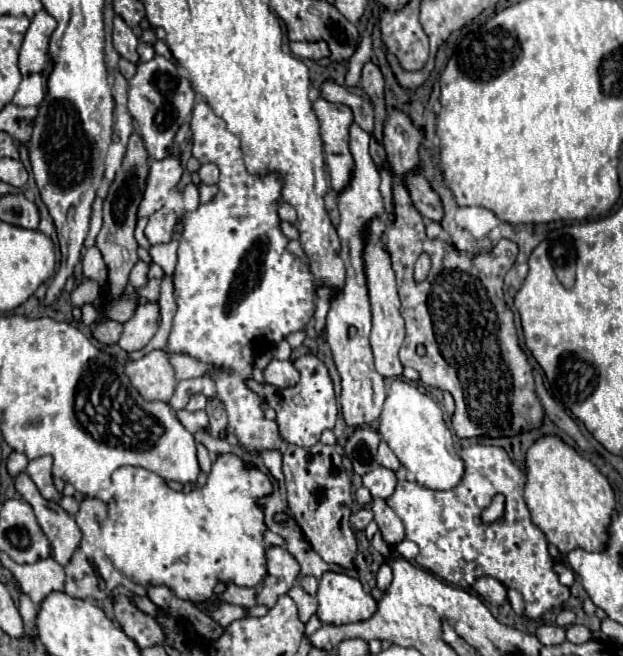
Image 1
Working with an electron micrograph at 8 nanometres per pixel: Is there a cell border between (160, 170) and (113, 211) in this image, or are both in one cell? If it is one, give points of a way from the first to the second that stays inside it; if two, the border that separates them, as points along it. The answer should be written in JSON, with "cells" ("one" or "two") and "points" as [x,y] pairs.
{"cells":"two","points":[[140,217],[138,216],[138,212],[140,204],[142,203],[142,198],[144,197],[144,192],[146,191],[146,182],[150,173],[151,160]]}

